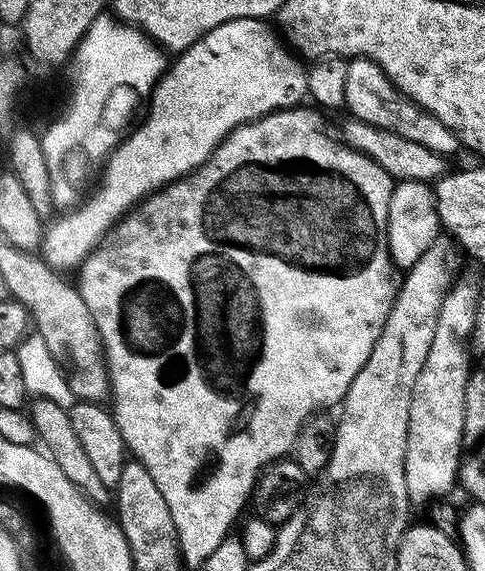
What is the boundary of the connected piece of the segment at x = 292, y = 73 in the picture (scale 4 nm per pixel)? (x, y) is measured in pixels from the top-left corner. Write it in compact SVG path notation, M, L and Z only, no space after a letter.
M235 18L231 22L223 22L223 26L215 26L215 30L204 32L174 60L177 61L174 64L172 61L166 67L153 88L145 121L137 129L134 127L110 151L100 169L99 179L96 181L97 189L95 184L80 203L61 214L61 217L58 215L52 221L54 224L44 229L40 251L50 268L80 269L82 262L93 253L93 249L101 243L122 215L140 204L149 193L195 171L200 164L207 162L209 155L241 124L250 124L252 120L269 112L276 112L278 108L296 108L309 95L306 65L300 64L302 61L290 51L286 41L275 31L274 25L264 19Z

